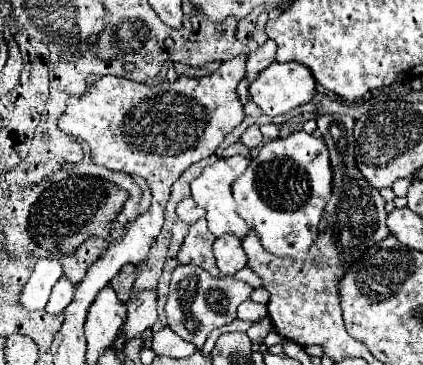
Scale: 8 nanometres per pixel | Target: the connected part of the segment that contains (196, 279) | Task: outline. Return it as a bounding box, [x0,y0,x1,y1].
[165,265,253,347]

